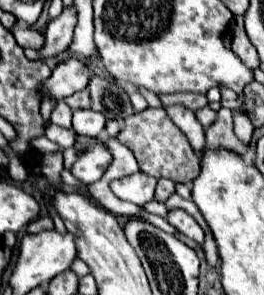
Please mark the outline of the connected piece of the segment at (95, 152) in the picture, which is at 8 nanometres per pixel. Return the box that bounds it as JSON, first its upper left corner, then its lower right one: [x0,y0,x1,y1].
[71,135,111,185]

